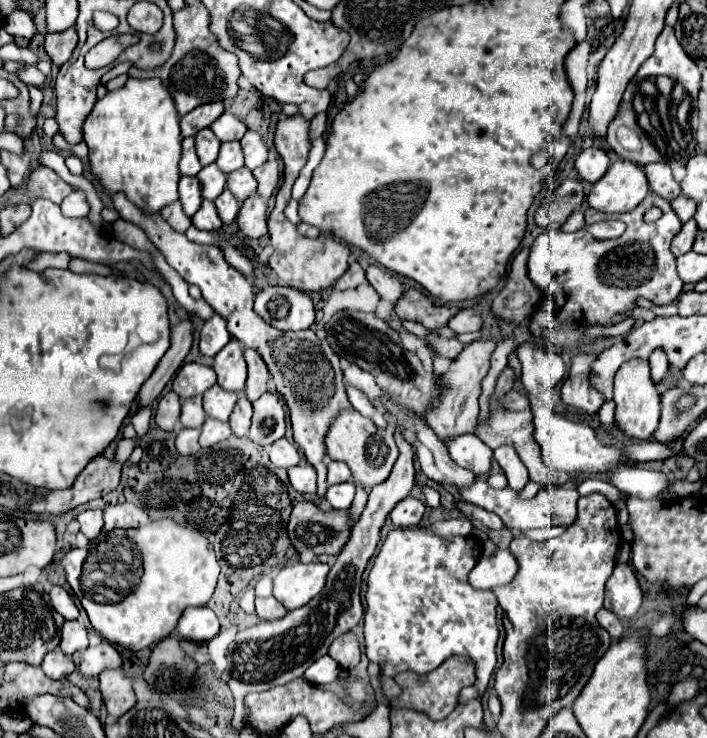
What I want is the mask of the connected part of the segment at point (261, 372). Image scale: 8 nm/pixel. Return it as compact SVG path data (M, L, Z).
M244 349L244 359L248 363L248 381L246 381L246 397L250 401L256 401L264 391L268 391L268 379L270 373L266 369L266 363L262 361L262 357L252 351L252 349Z

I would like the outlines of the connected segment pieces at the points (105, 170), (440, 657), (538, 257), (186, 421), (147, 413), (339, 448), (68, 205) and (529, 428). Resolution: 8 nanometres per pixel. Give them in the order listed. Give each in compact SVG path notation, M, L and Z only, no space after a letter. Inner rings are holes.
M128 79L122 89L106 93L100 101L96 101L82 127L82 133L90 149L88 159L92 175L102 185L104 193L114 195L122 191L138 209L144 209L144 213L158 213L178 199L178 161L182 153L182 137L176 107L170 93L160 85L160 79Z
M424 527L412 529L392 529L384 539L372 571L368 575L366 591L366 613L364 613L364 643L370 661L378 663L382 675L396 677L404 671L414 671L424 675L436 669L444 659L452 655L464 655L475 664L476 681L474 686L479 697L484 695L486 685L496 667L496 595L490 591L478 591L470 587L468 573L478 563L482 555L482 545L474 537L436 537Z
M648 193L644 201L630 213L604 215L600 211L586 209L586 225L604 219L624 221L624 235L602 241L594 239L588 229L578 229L574 233L544 231L530 247L528 277L542 291L544 299L534 311L528 331L544 343L552 341L556 345L568 345L570 349L590 345L598 339L604 339L606 335L584 335L584 327L610 327L616 315L624 315L636 307L638 297L644 297L654 305L668 305L674 303L682 293L684 283L676 273L676 257L670 251L670 241L682 229L682 223L670 207L670 201L656 197L656 193ZM650 207L662 209L662 217L656 223L642 221L642 215ZM564 321L572 323L572 329L566 333L558 329L558 325Z
M202 395L182 401L182 413L180 413L182 427L202 427L204 419L206 419L206 413L202 407Z
M138 408L138 413L135 413L135 415L132 417L132 425L138 437L142 437L142 435L146 435L146 433L148 433L151 418L151 408Z
M342 411L340 417L332 423L330 433L326 435L326 449L332 461L344 461L352 471L352 483L364 489L372 489L384 483L394 467L398 457L394 443L394 429L378 429L370 419L362 417L358 411Z
M75 189L60 204L62 214L70 218L83 218L88 215L90 206L87 202L85 193L80 189Z
M510 367L504 369L504 373L500 375L498 379L498 385L496 385L496 391L490 399L490 409L492 409L492 415L486 423L478 423L478 429L476 429L476 435L490 447L490 449L496 449L500 445L512 445L518 453L518 457L522 459L522 463L526 465L528 469L528 475L532 481L540 483L540 485L548 485L548 477L550 477L550 467L542 463L542 455L540 455L540 447L536 445L532 433L534 433L534 425L532 425L532 413L530 411L508 411L508 409L502 409L500 401L502 397L512 389L514 385L514 371Z

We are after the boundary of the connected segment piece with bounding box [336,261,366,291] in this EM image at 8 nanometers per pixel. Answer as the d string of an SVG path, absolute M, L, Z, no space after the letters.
M354 261L354 263L348 267L348 271L336 281L336 289L340 289L340 291L344 291L344 289L354 289L354 287L358 287L358 285L362 285L362 283L366 283L364 269Z

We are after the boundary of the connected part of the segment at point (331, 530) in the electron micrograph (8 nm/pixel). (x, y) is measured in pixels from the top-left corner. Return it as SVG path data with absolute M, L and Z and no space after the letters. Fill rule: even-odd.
M300 501L294 503L292 513L290 513L290 521L288 521L288 537L292 541L292 545L296 547L298 553L304 553L308 549L314 551L314 555L336 555L342 551L342 547L346 545L348 537L350 537L350 523L348 523L348 511L322 511L318 505L310 503L310 501Z

